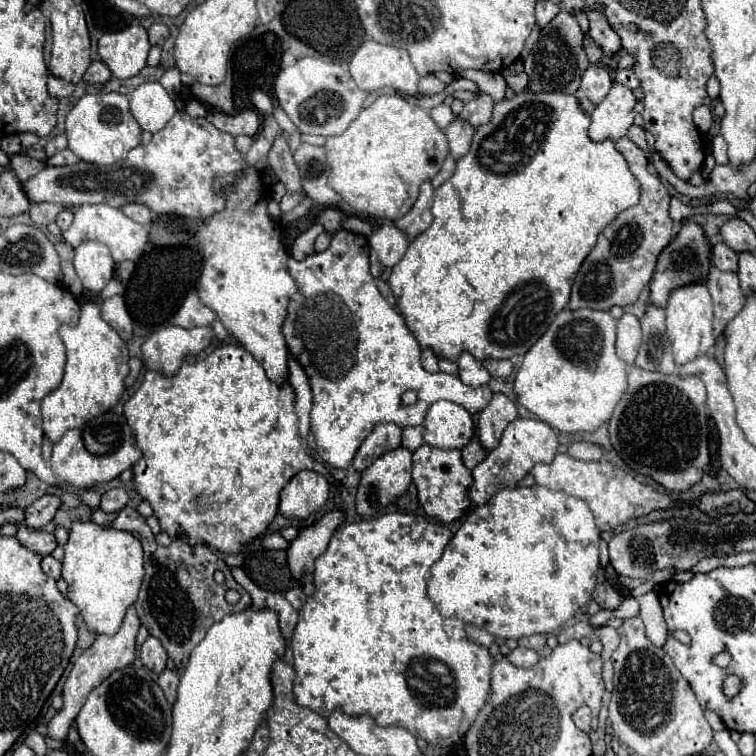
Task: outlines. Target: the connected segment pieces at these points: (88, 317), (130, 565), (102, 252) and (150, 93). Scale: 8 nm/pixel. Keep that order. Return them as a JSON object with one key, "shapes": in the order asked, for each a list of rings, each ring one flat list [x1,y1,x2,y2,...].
{"shapes":[[[86,302,76,326,62,324,60,338,66,346,66,370,60,386,42,400,44,436,58,442,66,430,86,424,90,418,110,410,118,404,124,392,124,378,128,376,128,348,118,332,100,316,98,302]],[[74,520,68,536,62,560,62,576,68,582,68,598,78,606,90,632,116,634,126,608,138,598,144,578,142,544,132,532,100,526,92,520]],[[84,242,76,248,74,268,82,286,90,292,100,292,114,278,110,248,100,242]],[[146,82,130,94,130,112,142,130,154,134,168,124,176,106,160,82]]]}

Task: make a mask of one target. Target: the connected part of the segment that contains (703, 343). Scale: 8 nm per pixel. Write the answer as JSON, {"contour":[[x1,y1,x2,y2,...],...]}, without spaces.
{"contour":[[704,282,680,286,670,294,668,304,666,304,666,332,672,342,674,360,678,366,694,360,698,354,710,352,710,348,716,342,714,330,712,330,712,318,714,318,712,298,710,298,710,292]]}

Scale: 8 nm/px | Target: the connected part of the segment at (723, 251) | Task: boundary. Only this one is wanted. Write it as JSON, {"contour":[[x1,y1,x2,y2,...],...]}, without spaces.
{"contour":[[724,242,714,244,712,246,712,264,718,266,720,270,736,272,738,270,738,254,732,248,728,248]]}

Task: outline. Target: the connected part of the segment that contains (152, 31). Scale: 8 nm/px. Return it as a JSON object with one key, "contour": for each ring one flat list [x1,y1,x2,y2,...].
{"contour":[[154,22,150,28,148,28,148,36,150,36,150,44,156,44,156,46,162,46,166,42,166,38,170,36,170,28,162,22]]}

